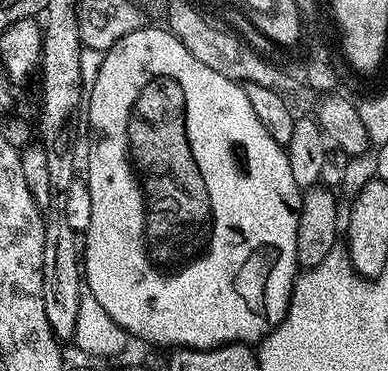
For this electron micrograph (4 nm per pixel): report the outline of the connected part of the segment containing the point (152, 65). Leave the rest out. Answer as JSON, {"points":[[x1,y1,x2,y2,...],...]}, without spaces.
{"points":[[142,26,134,33,126,33,126,37,122,37,122,41,118,41,112,48,105,51,104,60,96,74,96,80,91,83,90,90,86,95,88,127,92,130,92,144,88,147,88,176,86,176,88,192,90,193,90,225,88,230,83,232,82,235,83,282,86,284,87,294,98,297,98,305,102,305,102,309,106,309,106,313,110,313,110,317,114,317,114,321,118,321,118,325,123,331,127,331,129,336,135,338,137,335,138,338,145,339,148,343,157,343,160,347,168,347,167,349,179,349,182,347,207,349,210,347,223,347,226,343,256,345,263,340,270,330,268,315,276,315,275,318,277,320,284,319,292,300,292,285,296,282,298,274,296,234,298,233,298,212,300,210,302,188,294,181,294,173,290,173,290,161,288,160,287,150,281,144,276,143,274,137,270,137,270,133,266,133,266,128,262,126,262,121,258,121,257,115,254,114,254,105,250,105,250,97,246,97,243,86,235,83,232,79,222,77,222,73,214,73,214,69,202,65,202,61,198,61,198,57,194,57,194,53,190,53,190,49,186,49,186,45,182,45,180,38,163,26,160,27]]}

